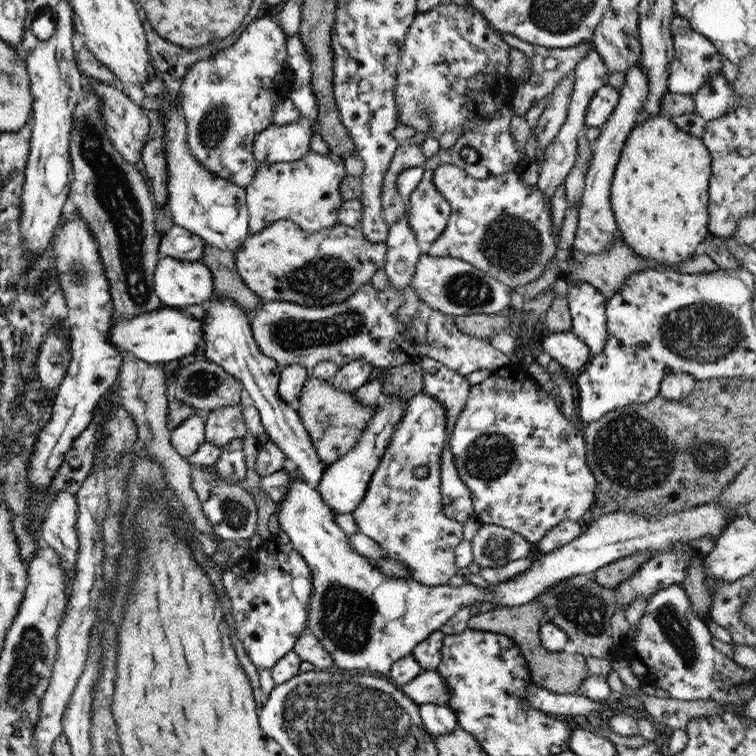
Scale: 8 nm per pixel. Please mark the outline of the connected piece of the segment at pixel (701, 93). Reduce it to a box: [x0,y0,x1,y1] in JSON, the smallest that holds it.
[692,72,737,122]

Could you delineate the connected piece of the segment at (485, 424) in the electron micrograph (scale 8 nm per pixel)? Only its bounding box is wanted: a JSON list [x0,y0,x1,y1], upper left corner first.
[447,365,596,545]

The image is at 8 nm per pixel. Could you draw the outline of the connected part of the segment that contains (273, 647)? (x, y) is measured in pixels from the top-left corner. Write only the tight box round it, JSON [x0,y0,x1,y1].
[221,534,312,669]

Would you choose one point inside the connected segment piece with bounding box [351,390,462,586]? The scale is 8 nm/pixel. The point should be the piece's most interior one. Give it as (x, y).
(403, 514)

